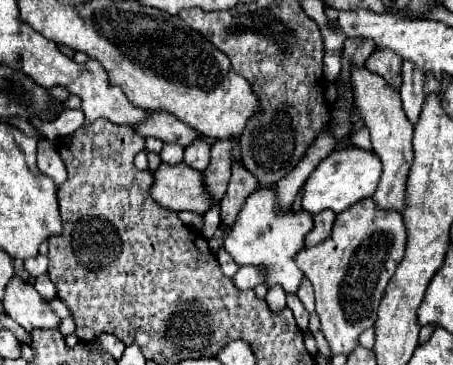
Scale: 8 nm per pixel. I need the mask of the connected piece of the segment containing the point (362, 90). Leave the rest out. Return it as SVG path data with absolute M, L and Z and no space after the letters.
M351 64L351 86L355 94L355 106L361 118L365 120L365 126L371 132L371 142L373 150L379 154L383 162L383 174L377 192L373 194L373 200L379 204L379 208L385 206L395 206L399 212L405 208L405 188L407 188L407 174L411 170L411 160L413 160L413 124L407 120L403 108L401 108L401 98L395 88L391 88L379 74L369 72L365 66L355 66Z

